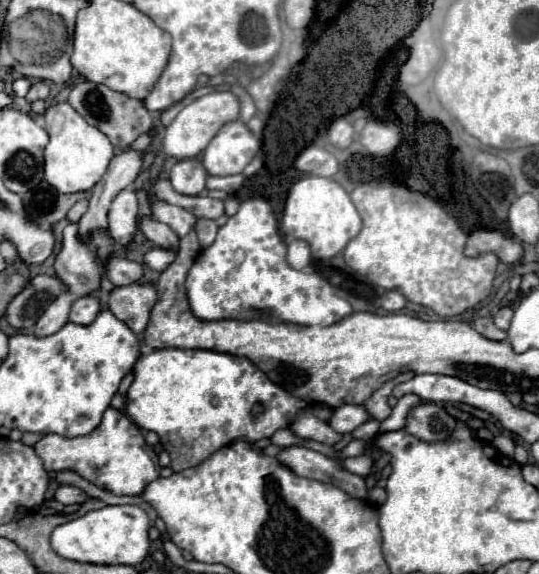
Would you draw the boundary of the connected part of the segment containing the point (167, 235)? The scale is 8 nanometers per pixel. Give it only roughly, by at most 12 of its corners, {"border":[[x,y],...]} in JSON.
{"border":[[141,219],[141,231],[157,247],[179,251],[169,225]]}

